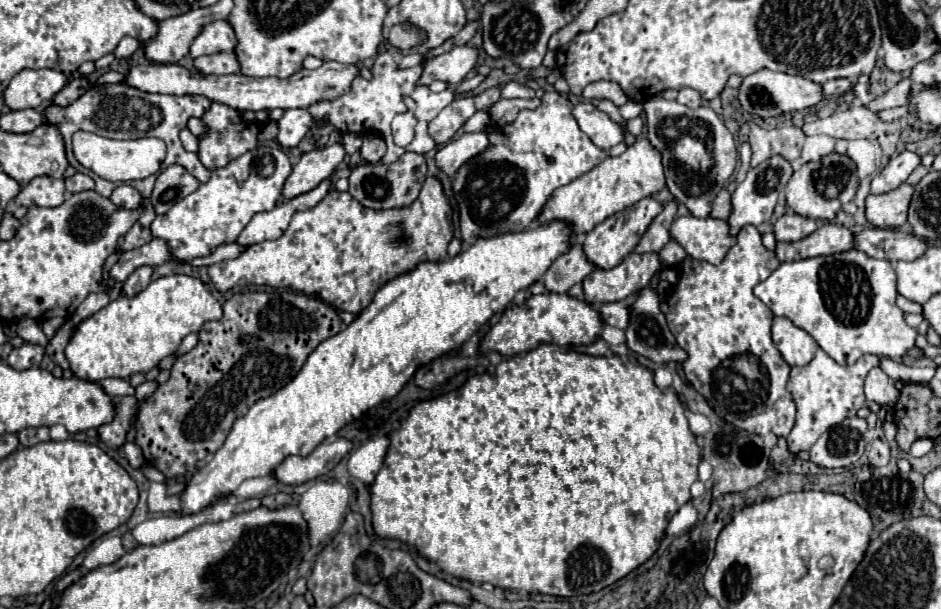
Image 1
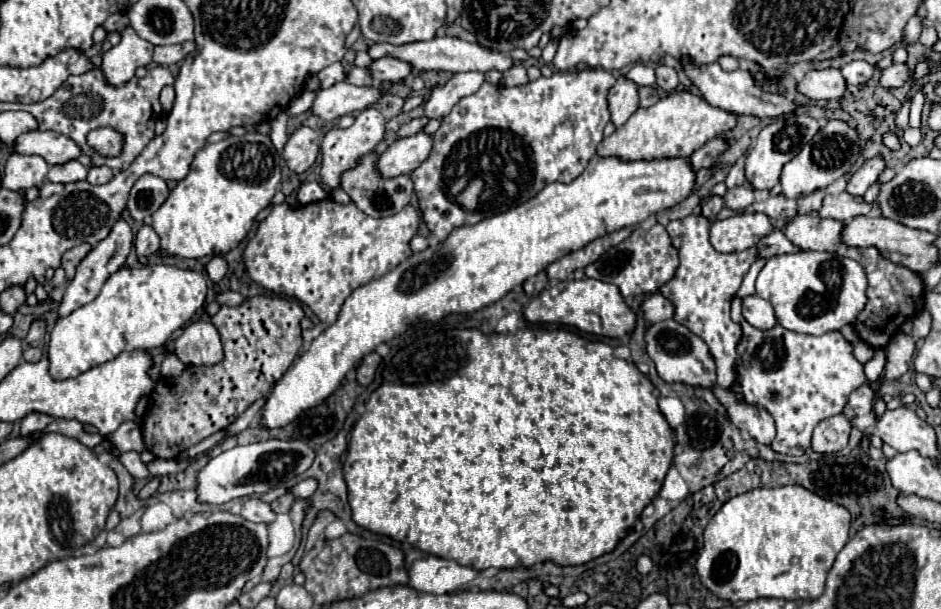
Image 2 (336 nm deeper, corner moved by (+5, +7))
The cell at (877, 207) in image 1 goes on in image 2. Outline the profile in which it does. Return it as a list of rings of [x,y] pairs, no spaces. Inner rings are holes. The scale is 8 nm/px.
[[[847,191],[839,195],[825,195],[821,209],[817,211],[819,217],[831,217],[841,223],[849,223],[857,215],[867,215],[877,203],[869,205],[863,201],[863,197],[853,197]]]

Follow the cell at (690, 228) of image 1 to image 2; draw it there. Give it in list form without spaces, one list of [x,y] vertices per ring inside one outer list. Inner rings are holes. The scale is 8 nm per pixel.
[[[743,213],[711,225],[711,245],[721,253],[745,251],[755,247],[773,231],[773,223],[765,213]]]

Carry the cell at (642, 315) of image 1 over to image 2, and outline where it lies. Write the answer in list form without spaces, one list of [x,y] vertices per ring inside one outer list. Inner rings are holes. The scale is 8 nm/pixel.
[[[667,319],[661,323],[655,323],[647,329],[645,335],[647,341],[647,353],[655,363],[657,375],[667,381],[667,383],[685,383],[691,387],[703,387],[703,389],[713,389],[717,381],[715,373],[715,361],[707,349],[707,343],[691,333],[685,325],[677,323],[675,319]]]

